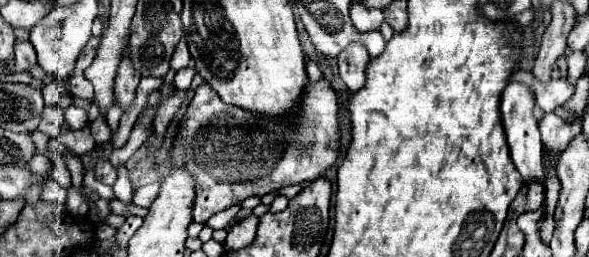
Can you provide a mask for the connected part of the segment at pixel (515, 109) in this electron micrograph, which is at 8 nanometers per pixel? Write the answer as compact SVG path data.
M519 82L507 84L507 88L501 94L499 110L501 110L501 122L503 122L503 130L505 130L511 160L513 160L517 172L523 176L525 184L527 182L537 182L537 184L545 186L543 144L541 144L539 128L537 128L537 118L533 116L533 108L535 108L535 96L527 86L523 86Z

